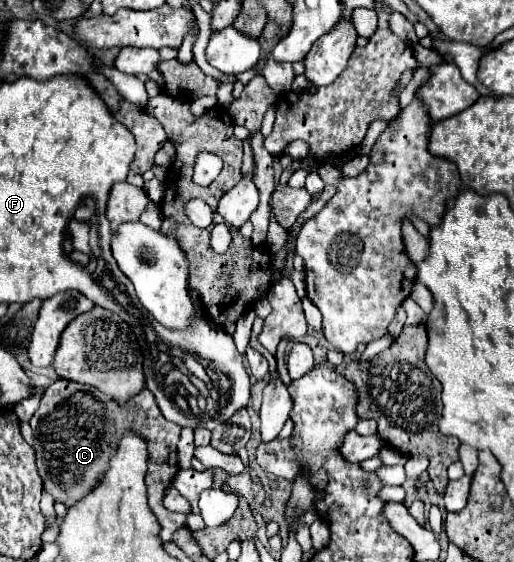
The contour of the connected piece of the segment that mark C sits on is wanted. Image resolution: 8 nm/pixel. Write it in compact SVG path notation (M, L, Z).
M57 379L45 389L39 409L29 423L35 435L39 477L43 479L45 491L51 493L55 501L65 507L75 505L99 483L99 479L103 479L109 469L109 459L117 451L117 441L125 433L137 433L147 443L149 451L149 471L145 481L149 489L149 509L161 525L161 541L171 541L173 531L185 525L185 515L171 513L163 507L165 491L179 471L177 441L181 427L163 417L155 397L137 397L137 405L117 405L111 397L99 399L75 381Z

